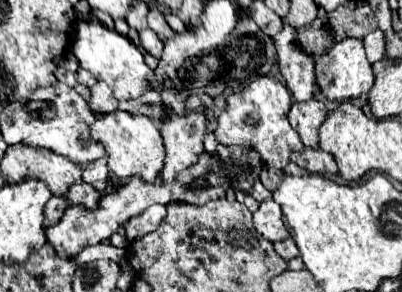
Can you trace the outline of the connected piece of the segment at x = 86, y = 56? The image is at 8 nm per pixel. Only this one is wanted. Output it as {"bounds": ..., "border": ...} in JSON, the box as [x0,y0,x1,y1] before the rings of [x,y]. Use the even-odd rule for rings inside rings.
{"bounds":[72,20,154,100],"border":[[[78,20],[72,52],[78,58],[80,68],[88,70],[96,80],[104,80],[114,90],[114,96],[118,100],[138,98],[152,88],[154,72],[144,62],[144,54],[140,52],[140,48],[128,36],[106,28],[98,20]]]}

